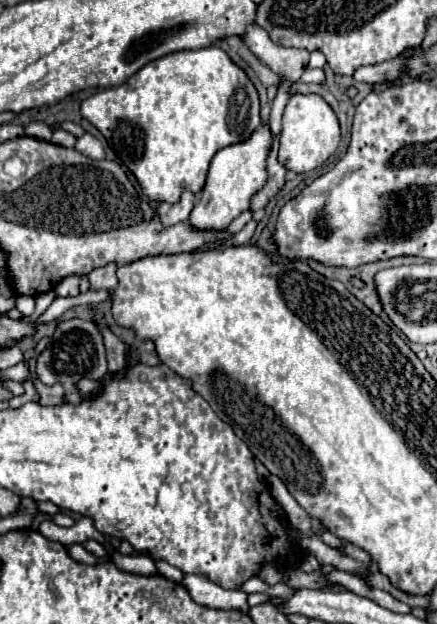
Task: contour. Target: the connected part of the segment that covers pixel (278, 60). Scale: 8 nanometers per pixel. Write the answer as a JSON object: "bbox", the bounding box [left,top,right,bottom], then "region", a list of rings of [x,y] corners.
{"bbox":[242,24,310,136],"region":[[[252,24],[252,28],[248,28],[248,32],[242,38],[250,46],[250,50],[280,76],[280,88],[272,102],[272,112],[270,112],[270,128],[272,128],[272,136],[276,136],[282,128],[282,112],[290,98],[290,86],[300,80],[308,64],[310,52],[302,48],[278,46],[276,42],[270,40],[268,32],[264,32],[256,24]]]}

